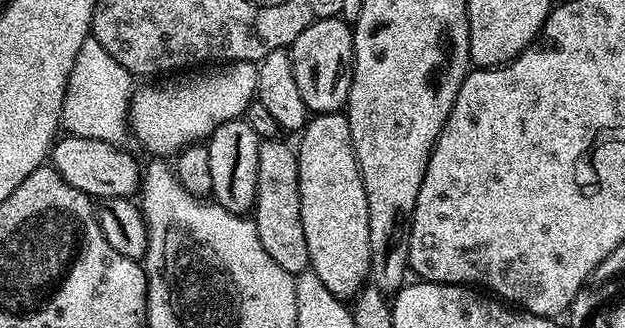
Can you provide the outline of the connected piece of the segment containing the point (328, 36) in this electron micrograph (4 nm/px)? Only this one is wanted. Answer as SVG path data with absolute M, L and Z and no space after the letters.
M341 17L315 18L288 50L292 73L296 76L296 85L300 89L300 97L304 97L307 112L341 112L352 89L354 72L354 33L351 24Z

